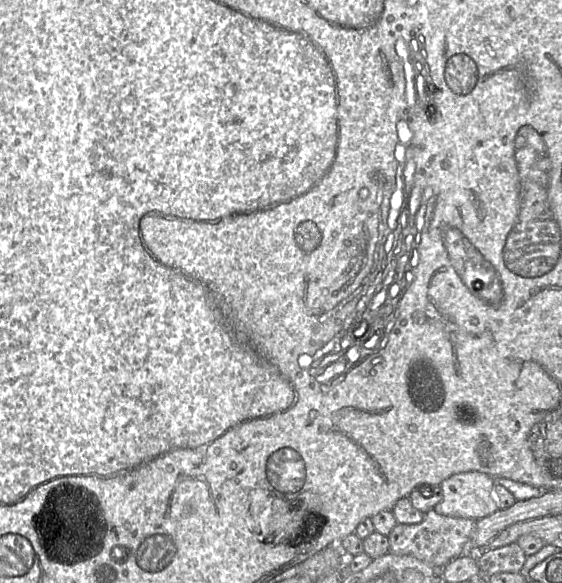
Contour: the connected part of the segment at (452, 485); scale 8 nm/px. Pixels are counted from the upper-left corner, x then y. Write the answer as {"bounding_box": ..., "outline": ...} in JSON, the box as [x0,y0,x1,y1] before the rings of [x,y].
{"bounding_box":[434,471,499,520],"outline":[[[478,471],[458,473],[440,484],[442,500],[434,507],[439,515],[480,520],[499,508],[494,495],[495,479]]]}

